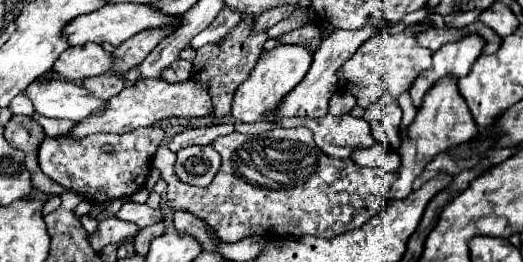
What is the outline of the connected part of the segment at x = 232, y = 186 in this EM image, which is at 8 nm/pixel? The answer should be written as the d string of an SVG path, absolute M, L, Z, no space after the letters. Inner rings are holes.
M274 128L260 136L246 136L232 132L228 136L220 136L212 142L216 152L222 156L222 166L214 176L212 184L206 188L194 188L180 178L172 170L174 152L168 146L160 146L154 156L154 166L160 170L162 178L168 184L168 200L172 208L190 210L192 214L206 220L224 242L238 242L246 236L272 236L276 230L276 238L334 238L346 234L350 230L360 228L364 222L374 218L384 208L384 194L390 190L392 182L398 178L396 172L386 172L382 168L356 166L352 160L334 160L328 158L312 140L312 132L306 128ZM204 194L212 194L210 200L204 202Z

